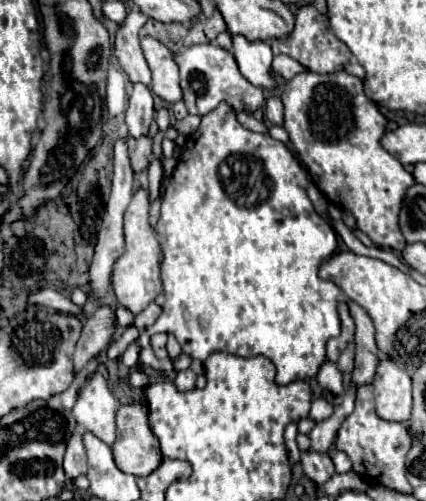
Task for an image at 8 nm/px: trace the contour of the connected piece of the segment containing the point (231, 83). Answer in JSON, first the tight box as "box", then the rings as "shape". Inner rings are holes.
{"box":[174,44,264,116],"shape":[[[214,44],[190,46],[190,48],[184,48],[180,54],[176,54],[174,60],[180,68],[180,88],[184,92],[184,104],[190,114],[204,116],[210,110],[214,110],[220,102],[230,102],[236,96],[240,96],[240,110],[246,110],[246,112],[256,112],[264,104],[262,88],[250,84],[240,74],[234,56],[220,46],[214,46]]]}

